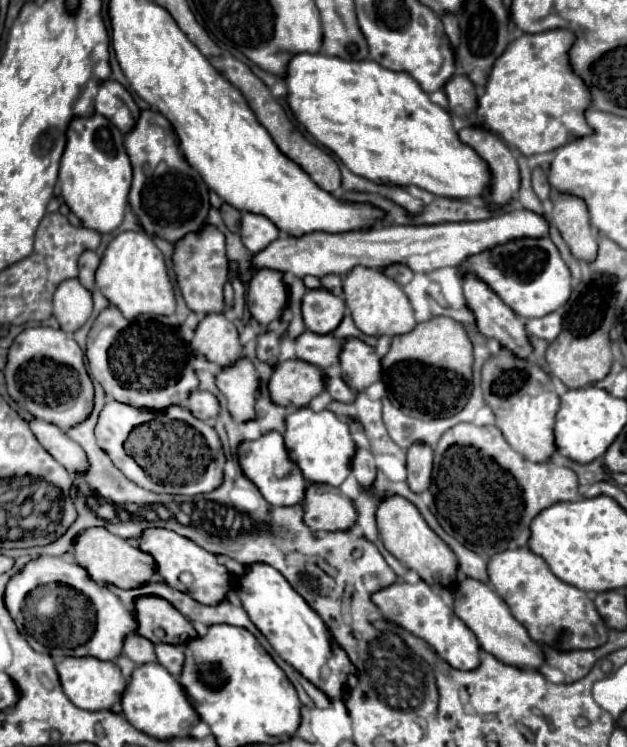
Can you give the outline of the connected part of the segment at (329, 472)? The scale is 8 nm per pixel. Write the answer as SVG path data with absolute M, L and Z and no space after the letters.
M310 407L294 409L286 417L286 447L290 457L298 463L304 477L312 483L326 483L338 487L352 471L352 459L356 453L356 441L348 423L332 411L312 411Z

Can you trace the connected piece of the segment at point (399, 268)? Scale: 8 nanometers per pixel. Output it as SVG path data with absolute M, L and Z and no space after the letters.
M402 263L388 265L388 267L384 267L382 271L384 271L384 273L386 273L390 279L394 279L396 283L400 283L400 285L410 283L410 281L412 281L412 277L414 277L412 269L410 269L410 267L406 267L406 265L402 265Z

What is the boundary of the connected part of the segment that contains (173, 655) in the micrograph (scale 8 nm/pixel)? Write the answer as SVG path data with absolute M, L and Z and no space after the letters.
M160 643L156 645L156 655L158 655L158 663L162 663L178 679L184 665L184 647Z

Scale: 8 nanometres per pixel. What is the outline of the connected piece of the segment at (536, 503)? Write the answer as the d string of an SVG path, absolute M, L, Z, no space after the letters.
M458 423L440 437L434 451L432 493L436 497L436 515L442 529L482 557L492 557L494 553L506 549L526 547L530 539L530 523L540 511L554 503L576 501L580 497L578 477L572 469L558 467L554 463L532 463L510 449L496 425L478 427L472 423Z

